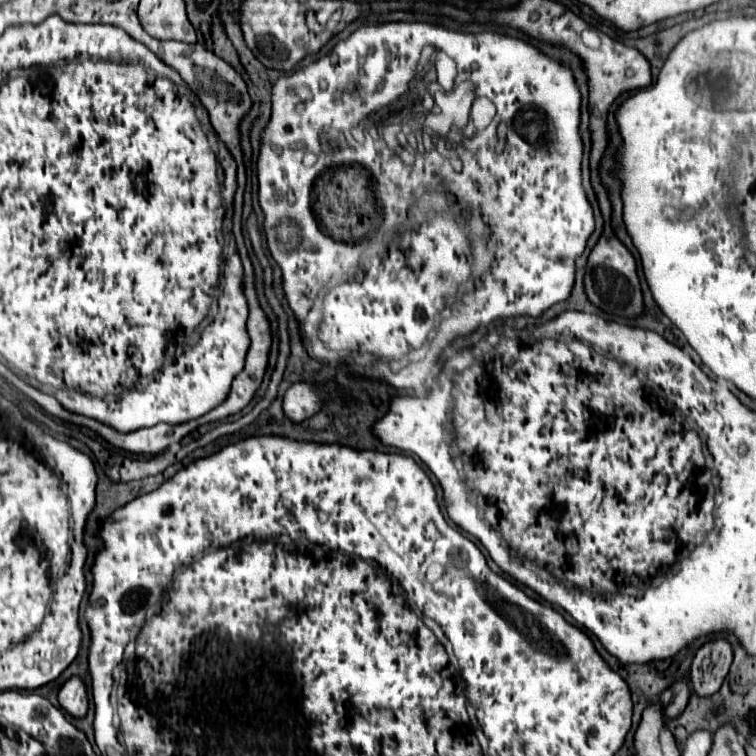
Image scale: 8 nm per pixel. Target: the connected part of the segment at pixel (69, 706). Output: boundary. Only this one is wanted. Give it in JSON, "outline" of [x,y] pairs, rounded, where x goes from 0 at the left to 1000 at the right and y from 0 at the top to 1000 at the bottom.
{"outline":[[[94,896],[78,914],[78,933],[99,951],[110,951],[115,943],[115,914],[104,896]]]}

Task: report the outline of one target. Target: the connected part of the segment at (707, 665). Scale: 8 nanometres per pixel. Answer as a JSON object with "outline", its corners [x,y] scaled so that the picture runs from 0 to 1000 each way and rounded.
{"outline":[[[959,845],[933,851],[922,861],[914,880],[914,906],[919,919],[925,922],[943,919],[954,909],[967,874],[970,861]]]}

